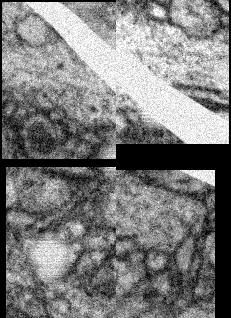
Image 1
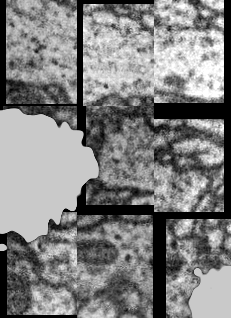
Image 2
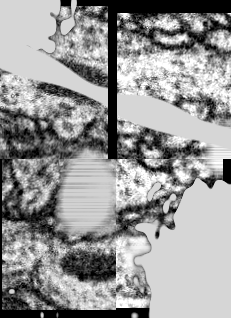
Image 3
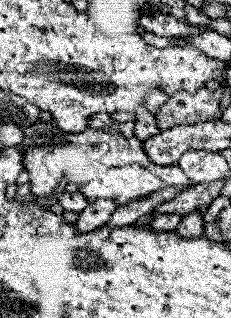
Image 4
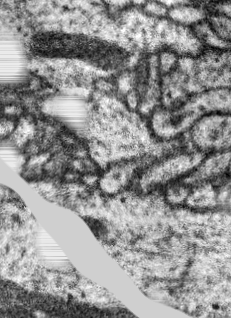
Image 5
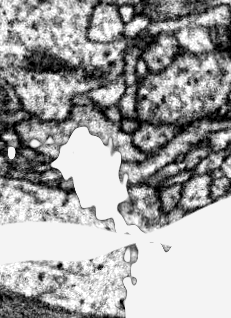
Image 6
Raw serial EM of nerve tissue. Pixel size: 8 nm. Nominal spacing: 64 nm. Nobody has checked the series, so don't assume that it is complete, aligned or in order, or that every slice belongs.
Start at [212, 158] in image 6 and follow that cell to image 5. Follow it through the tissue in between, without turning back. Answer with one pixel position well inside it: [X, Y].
[214, 167]

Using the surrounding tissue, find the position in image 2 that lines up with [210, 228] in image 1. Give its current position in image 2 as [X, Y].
[216, 203]

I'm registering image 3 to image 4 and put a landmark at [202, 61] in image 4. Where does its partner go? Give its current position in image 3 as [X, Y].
[208, 60]

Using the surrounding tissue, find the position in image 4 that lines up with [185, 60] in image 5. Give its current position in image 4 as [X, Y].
[179, 90]

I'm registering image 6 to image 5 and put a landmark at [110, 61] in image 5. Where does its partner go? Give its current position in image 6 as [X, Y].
[96, 78]

